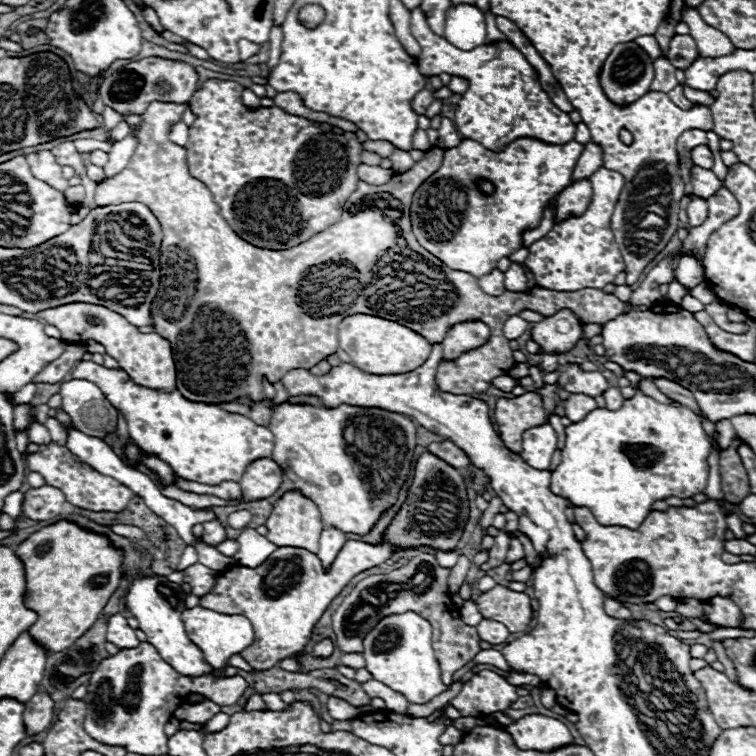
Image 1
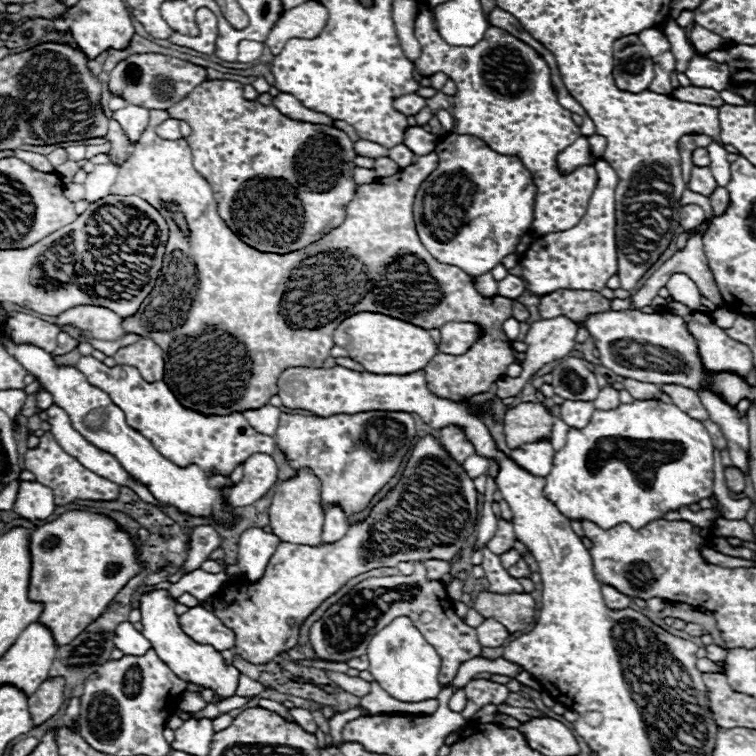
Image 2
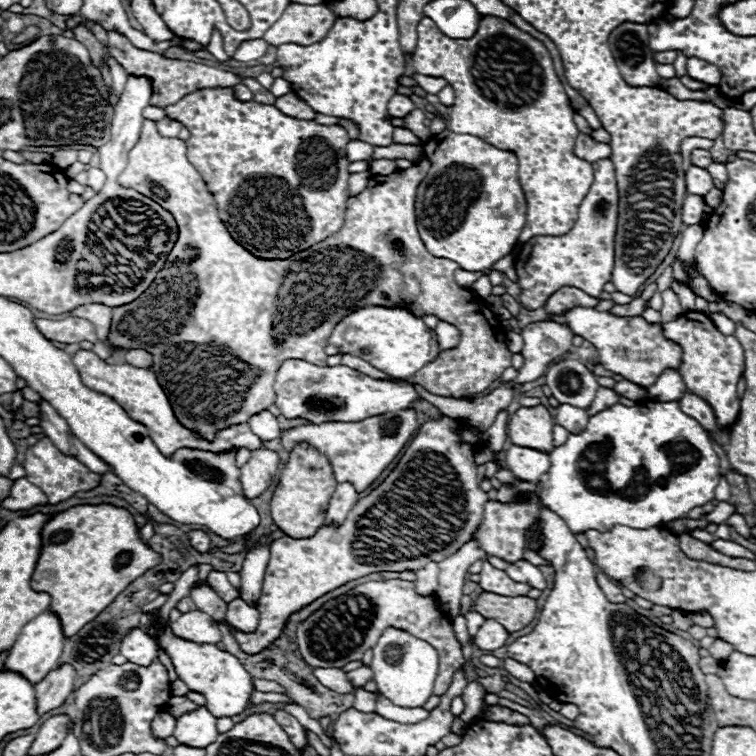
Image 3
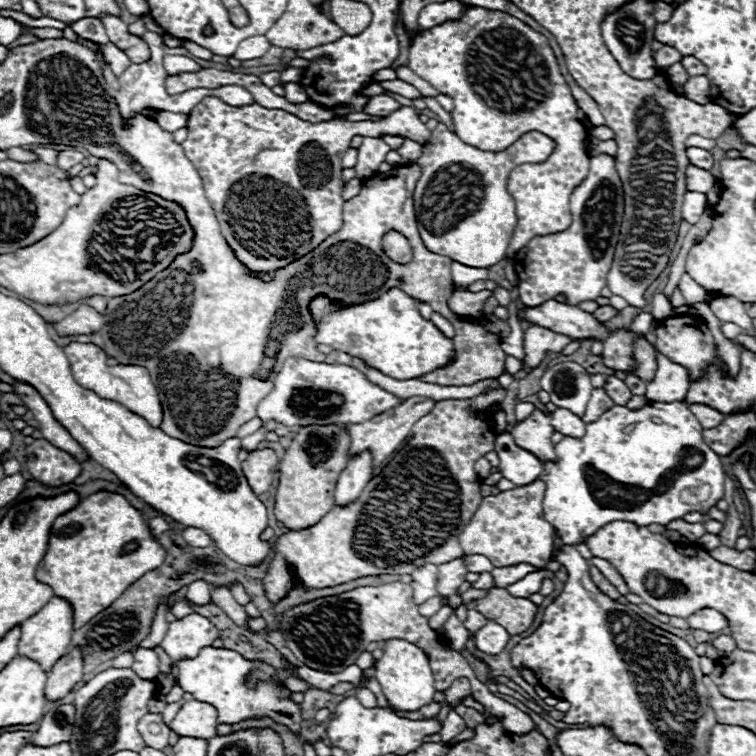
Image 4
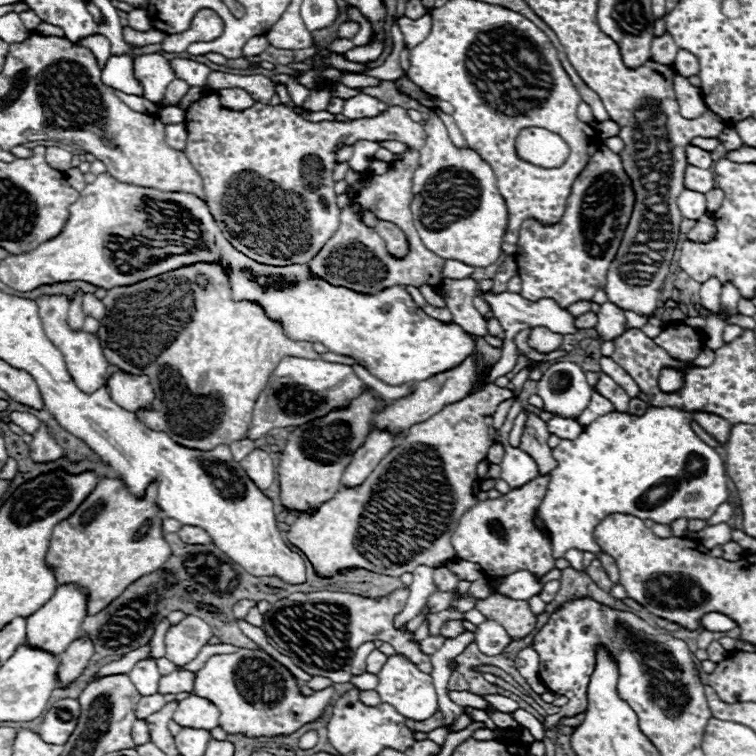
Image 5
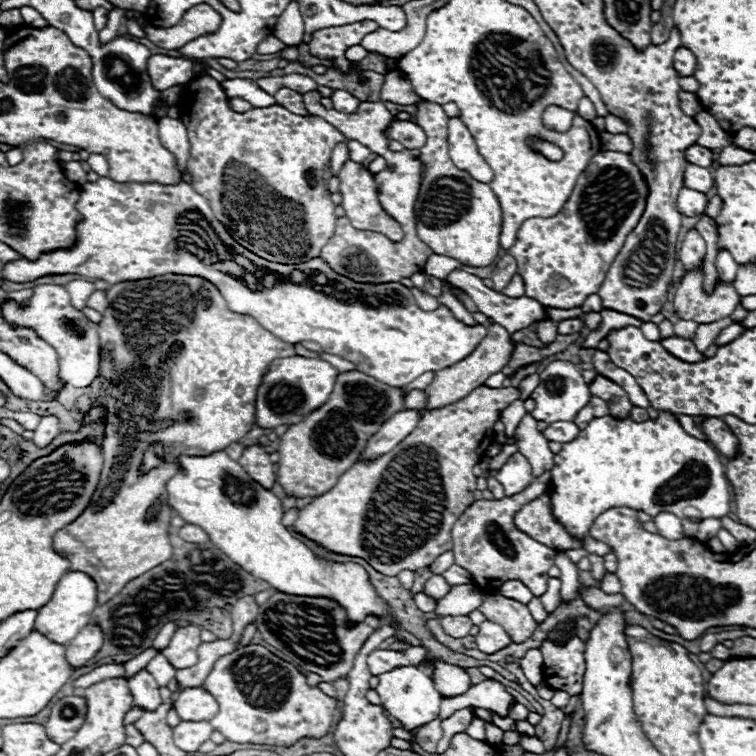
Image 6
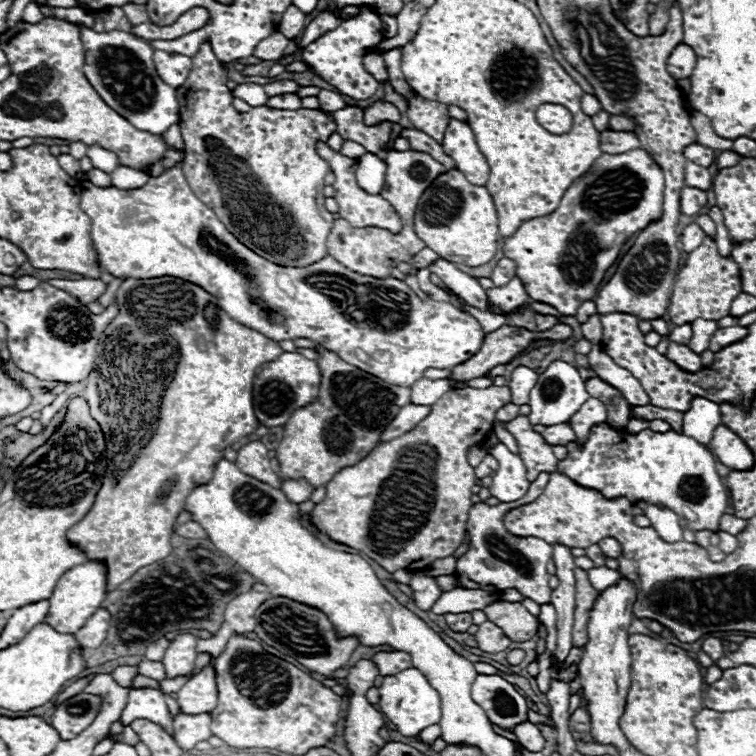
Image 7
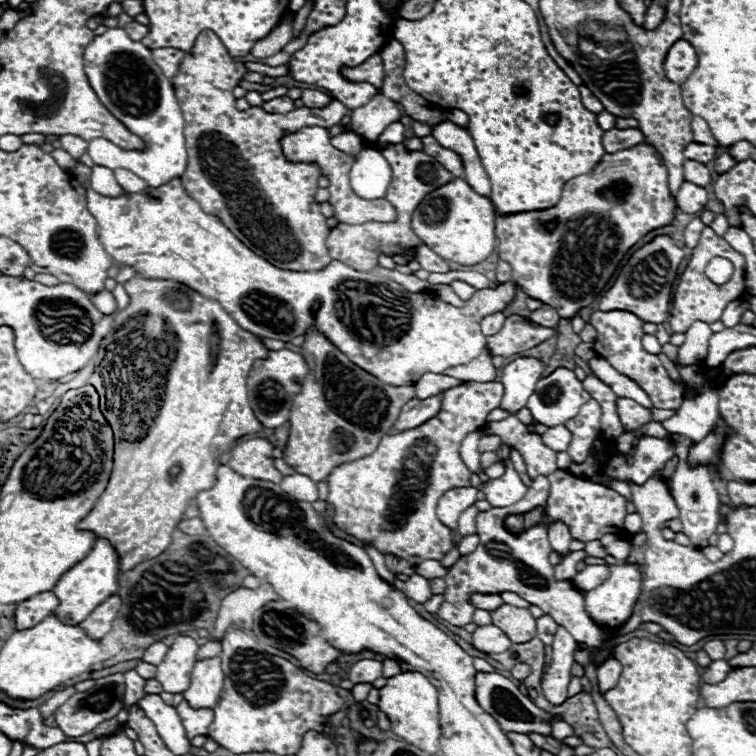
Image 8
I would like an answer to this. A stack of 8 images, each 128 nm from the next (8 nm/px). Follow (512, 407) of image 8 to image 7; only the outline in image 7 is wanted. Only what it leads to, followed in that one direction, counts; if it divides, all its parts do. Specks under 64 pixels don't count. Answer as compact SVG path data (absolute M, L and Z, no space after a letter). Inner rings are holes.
M526 366L514 368L514 372L508 378L508 388L512 392L512 404L528 404L530 390L534 388L538 380L538 372Z

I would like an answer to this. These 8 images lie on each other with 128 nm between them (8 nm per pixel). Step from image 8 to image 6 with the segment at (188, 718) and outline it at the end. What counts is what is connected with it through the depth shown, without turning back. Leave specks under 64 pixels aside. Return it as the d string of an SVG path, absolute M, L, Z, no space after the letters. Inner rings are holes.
M182 720L174 728L174 744L190 754L190 752L196 752L202 742L210 740L212 732L214 732L214 728L206 720L200 720L200 722L184 722Z

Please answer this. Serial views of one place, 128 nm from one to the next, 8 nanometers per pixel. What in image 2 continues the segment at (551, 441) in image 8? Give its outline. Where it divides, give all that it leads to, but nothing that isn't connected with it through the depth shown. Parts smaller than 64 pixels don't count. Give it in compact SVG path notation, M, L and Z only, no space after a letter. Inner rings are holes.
M564 400L564 404L560 406L560 418L570 426L570 428L584 428L590 418L592 418L594 406L592 402L572 402L572 400Z

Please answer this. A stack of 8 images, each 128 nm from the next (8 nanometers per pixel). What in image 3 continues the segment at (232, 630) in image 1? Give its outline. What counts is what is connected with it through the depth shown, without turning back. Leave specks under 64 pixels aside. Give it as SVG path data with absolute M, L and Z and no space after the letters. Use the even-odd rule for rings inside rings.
M200 610L182 614L176 622L170 622L170 628L174 636L190 640L194 644L218 644L222 640L216 620L212 620L208 614Z

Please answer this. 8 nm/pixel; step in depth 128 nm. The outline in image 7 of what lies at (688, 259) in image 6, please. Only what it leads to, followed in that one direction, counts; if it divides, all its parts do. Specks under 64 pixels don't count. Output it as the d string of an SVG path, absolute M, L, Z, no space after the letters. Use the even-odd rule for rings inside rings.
M696 224L686 226L684 232L682 232L682 248L684 248L684 252L692 252L692 248L698 248L702 244L702 236L704 236L704 232L700 232L700 228ZM694 232L696 232L696 240L694 240Z

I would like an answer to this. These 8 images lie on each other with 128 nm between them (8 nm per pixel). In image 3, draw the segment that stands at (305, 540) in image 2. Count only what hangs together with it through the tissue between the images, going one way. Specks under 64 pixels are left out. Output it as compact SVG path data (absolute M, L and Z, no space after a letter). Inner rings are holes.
M298 442L290 452L284 470L280 472L280 482L272 496L270 510L272 510L274 524L286 536L292 536L292 538L314 536L316 530L324 524L328 502L334 488L336 488L336 480L334 480L334 470L328 458L320 454L318 448L314 448L312 444Z

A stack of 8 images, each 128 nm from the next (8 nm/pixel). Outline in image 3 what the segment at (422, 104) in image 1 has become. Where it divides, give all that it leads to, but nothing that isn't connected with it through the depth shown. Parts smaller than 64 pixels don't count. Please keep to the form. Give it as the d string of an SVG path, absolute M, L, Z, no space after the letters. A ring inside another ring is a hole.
M394 94L390 100L388 100L388 112L390 116L394 118L404 118L410 110L414 110L414 104L410 98L402 96L402 94Z

